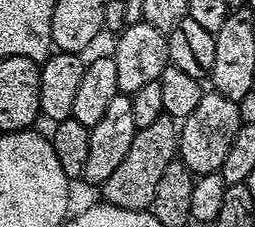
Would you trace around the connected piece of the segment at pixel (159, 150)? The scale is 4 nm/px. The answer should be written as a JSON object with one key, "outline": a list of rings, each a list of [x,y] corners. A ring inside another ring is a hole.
{"outline":[[[163,117],[155,121],[155,125],[138,127],[135,141],[131,141],[131,149],[127,149],[127,157],[123,157],[115,173],[111,173],[111,177],[107,177],[107,181],[100,184],[100,198],[119,209],[150,210],[155,201],[155,189],[163,178],[163,169],[167,169],[167,165],[171,165],[178,155],[179,127],[174,120]]]}

